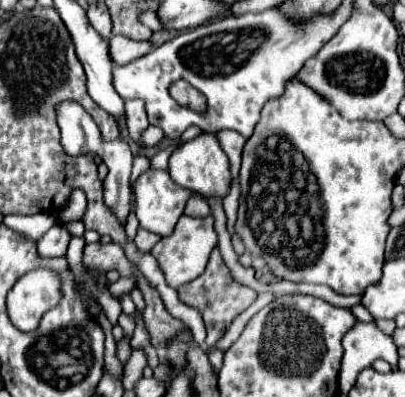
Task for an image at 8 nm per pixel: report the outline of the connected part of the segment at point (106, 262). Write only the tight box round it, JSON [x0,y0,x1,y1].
[82,243,138,277]

